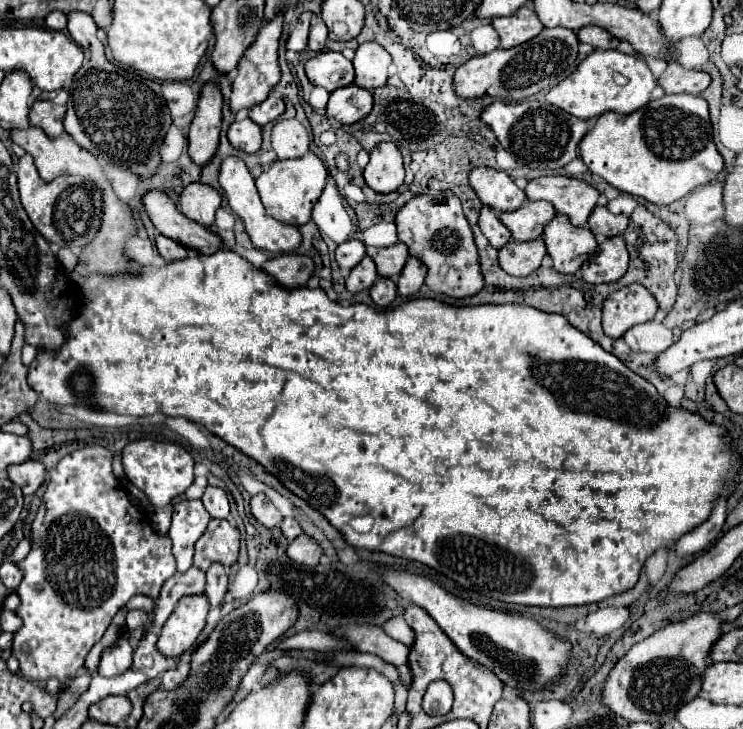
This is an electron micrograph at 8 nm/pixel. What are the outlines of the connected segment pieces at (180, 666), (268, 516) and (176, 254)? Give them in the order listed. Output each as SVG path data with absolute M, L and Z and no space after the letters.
M177 659L177 665L161 675L161 687L163 687L163 689L173 689L173 687L177 687L187 675L189 675L189 663Z
M257 493L257 495L251 499L251 513L253 513L253 517L257 519L257 523L261 523L261 525L267 527L267 529L273 529L273 527L277 527L277 525L283 521L281 513L279 513L277 507L267 499L265 493Z
M157 235L157 237L155 237L155 245L157 245L157 251L161 253L161 257L163 257L165 261L173 261L173 259L183 259L183 257L187 257L185 247L183 247L181 243L165 237L165 235Z

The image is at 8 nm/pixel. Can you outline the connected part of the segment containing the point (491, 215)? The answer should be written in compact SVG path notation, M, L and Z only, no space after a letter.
M483 207L481 215L479 215L479 225L483 235L489 239L489 243L495 249L501 249L505 243L511 241L511 231L499 221L497 213L491 207Z

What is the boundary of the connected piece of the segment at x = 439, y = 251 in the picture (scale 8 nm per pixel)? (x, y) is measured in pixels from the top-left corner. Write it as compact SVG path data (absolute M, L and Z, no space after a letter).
M441 191L437 195L417 195L399 209L395 225L399 241L409 247L409 255L421 259L427 265L429 271L425 285L429 289L455 299L481 291L483 273L479 265L479 249L457 195L451 191Z

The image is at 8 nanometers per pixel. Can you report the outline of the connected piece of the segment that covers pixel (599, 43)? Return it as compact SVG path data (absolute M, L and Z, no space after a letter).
M583 27L577 33L577 37L581 43L589 43L595 49L617 49L619 45L619 41L613 35L609 35L605 29L599 27Z

